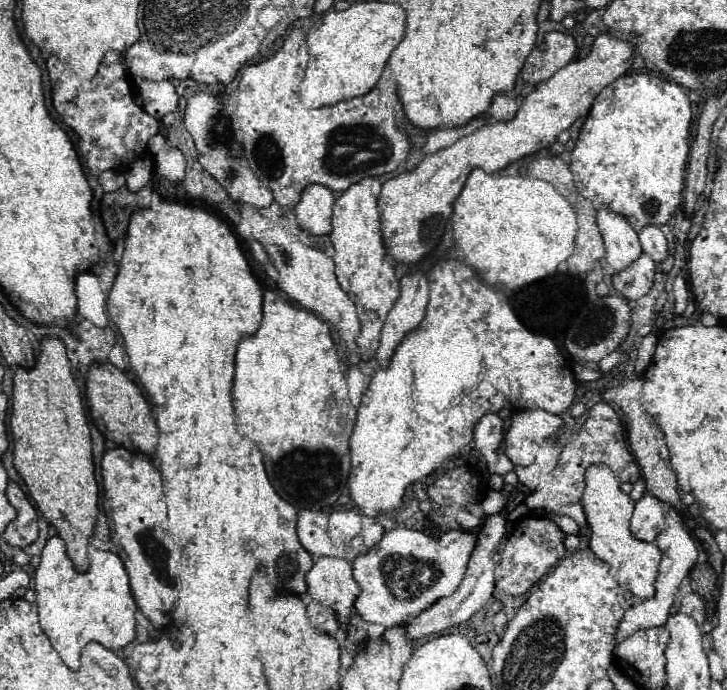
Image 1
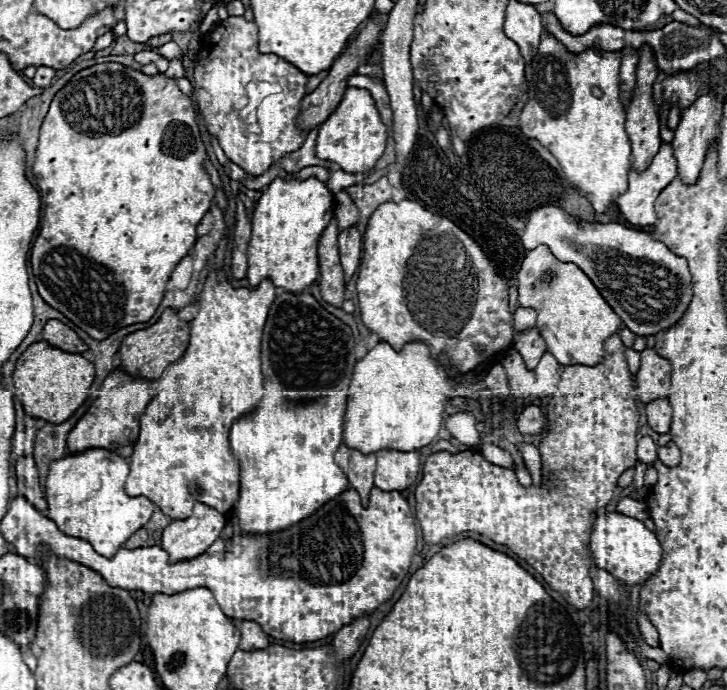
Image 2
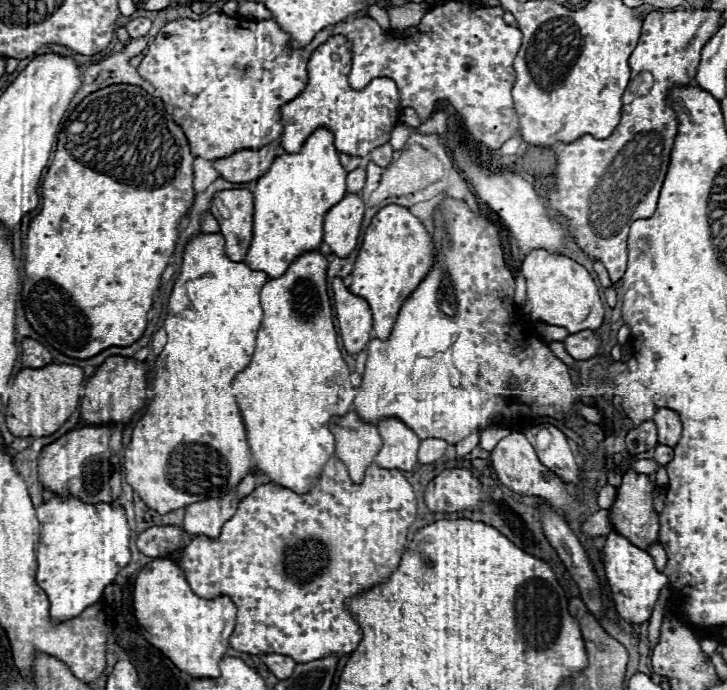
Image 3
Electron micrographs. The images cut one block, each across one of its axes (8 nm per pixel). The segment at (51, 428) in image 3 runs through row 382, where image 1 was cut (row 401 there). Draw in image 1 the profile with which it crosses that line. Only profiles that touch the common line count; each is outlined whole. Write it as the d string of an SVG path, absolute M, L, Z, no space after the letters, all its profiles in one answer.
M44 338L36 366L14 368L10 428L14 434L14 466L29 496L44 520L56 526L56 534L66 542L74 568L86 572L90 536L100 514L100 488L96 482L88 416L70 366L66 346L58 338Z

